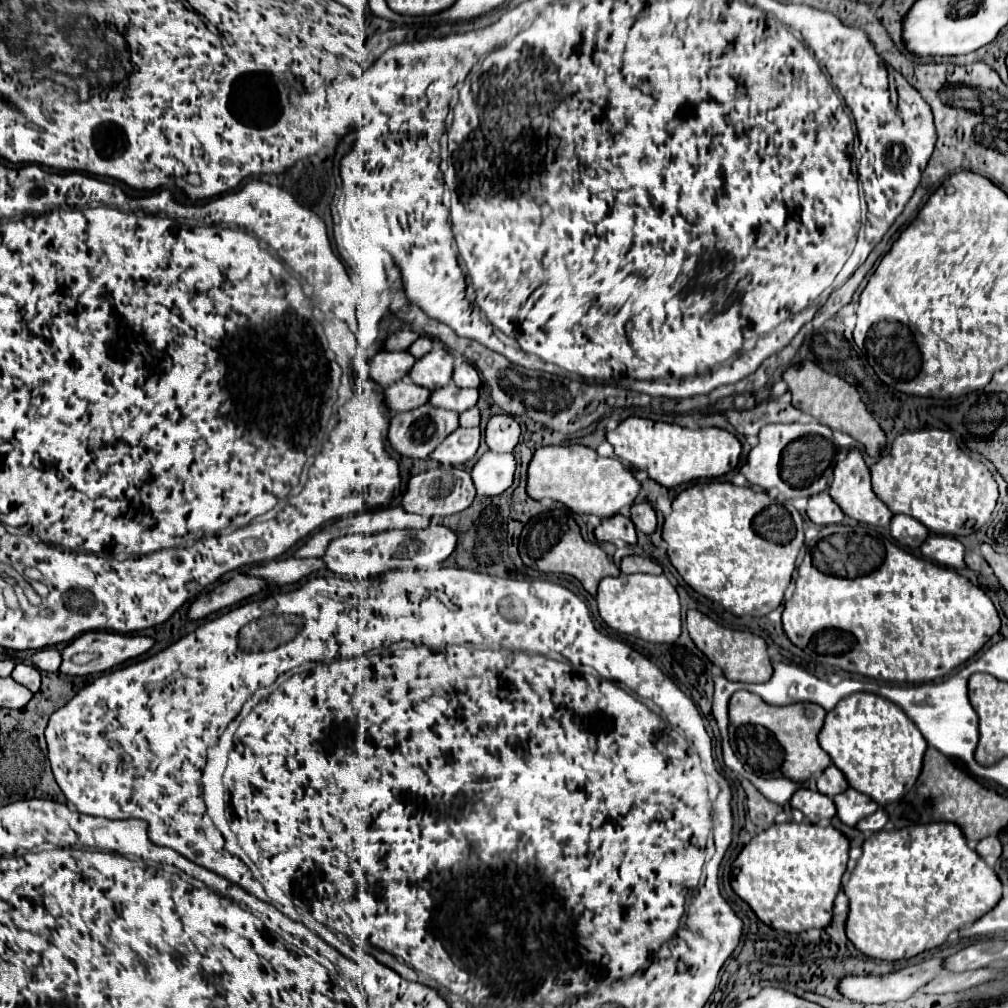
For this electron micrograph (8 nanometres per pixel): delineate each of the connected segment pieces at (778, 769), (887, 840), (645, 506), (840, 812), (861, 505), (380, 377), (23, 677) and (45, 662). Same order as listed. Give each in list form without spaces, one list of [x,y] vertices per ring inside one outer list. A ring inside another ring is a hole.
[[[737,691],[729,701],[729,739],[745,771],[761,777],[789,777],[807,781],[813,773],[823,771],[831,759],[819,747],[817,735],[823,727],[825,709],[815,703],[793,703],[775,707],[749,691]]]
[[[947,821],[873,833],[843,889],[849,899],[849,941],[863,955],[883,961],[909,959],[943,945],[951,931],[971,925],[1001,899],[995,871],[967,847],[961,829]]]
[[[633,503],[631,505],[631,521],[637,527],[637,531],[641,533],[653,533],[657,527],[657,517],[655,517],[655,509],[649,503]]]
[[[851,787],[845,793],[839,793],[837,797],[833,797],[833,801],[837,807],[837,817],[849,827],[855,827],[861,819],[873,815],[879,809],[879,805],[871,797]]]
[[[851,449],[849,455],[835,465],[833,469],[833,481],[829,485],[829,495],[833,497],[833,501],[841,507],[841,511],[845,515],[849,515],[855,521],[867,523],[867,525],[877,525],[877,527],[889,527],[889,521],[893,517],[893,513],[887,509],[887,505],[883,501],[877,499],[877,495],[871,491],[871,475],[869,475],[869,467],[865,465],[861,453],[857,449]]]
[[[379,351],[369,359],[369,377],[381,385],[383,389],[393,385],[395,381],[403,379],[409,369],[413,367],[415,359],[409,357],[407,351],[401,353],[389,353],[389,351]]]
[[[23,663],[17,665],[17,667],[13,669],[11,677],[13,677],[19,685],[27,687],[31,693],[37,693],[37,691],[39,691],[41,675],[39,675],[39,671],[37,671],[33,665],[23,665]]]
[[[43,649],[43,651],[37,651],[31,657],[31,661],[41,671],[57,671],[61,665],[61,653],[55,649]]]

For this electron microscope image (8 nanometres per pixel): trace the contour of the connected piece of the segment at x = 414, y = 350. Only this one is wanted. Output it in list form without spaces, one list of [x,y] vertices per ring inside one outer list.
[[[421,335],[421,337],[409,347],[409,353],[411,353],[415,359],[421,359],[423,355],[427,355],[427,353],[431,351],[431,347],[433,347],[433,341],[431,341],[429,337]]]

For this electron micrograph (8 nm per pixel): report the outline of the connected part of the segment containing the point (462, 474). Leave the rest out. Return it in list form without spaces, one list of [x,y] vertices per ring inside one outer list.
[[[445,465],[445,471],[443,467],[437,467],[411,477],[407,485],[407,493],[403,495],[401,507],[407,513],[419,513],[425,517],[445,517],[445,515],[461,513],[473,503],[473,499],[475,499],[475,487],[473,487],[471,475],[463,469]]]

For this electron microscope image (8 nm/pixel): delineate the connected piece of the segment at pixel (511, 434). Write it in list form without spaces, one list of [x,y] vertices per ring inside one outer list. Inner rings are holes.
[[[493,415],[485,429],[485,443],[495,453],[509,453],[519,443],[521,427],[511,415]]]

